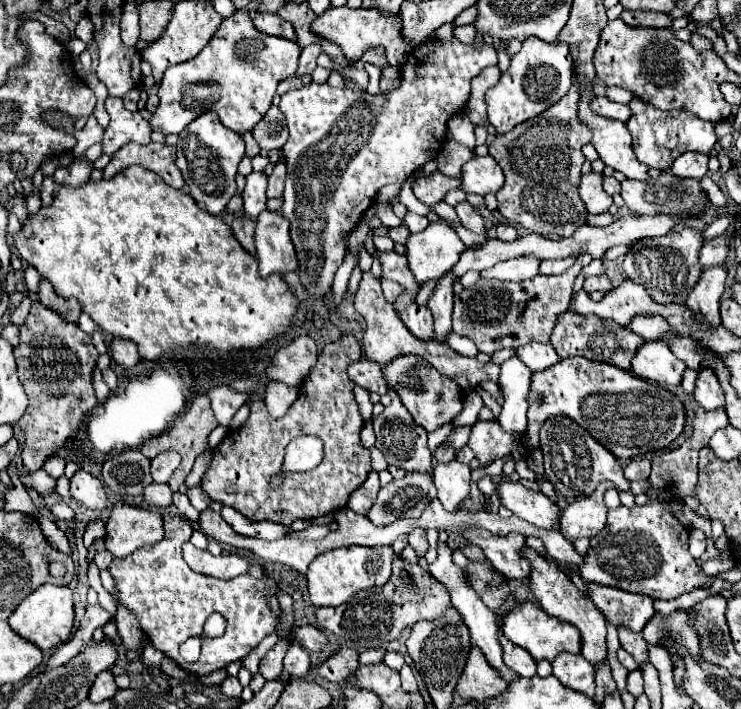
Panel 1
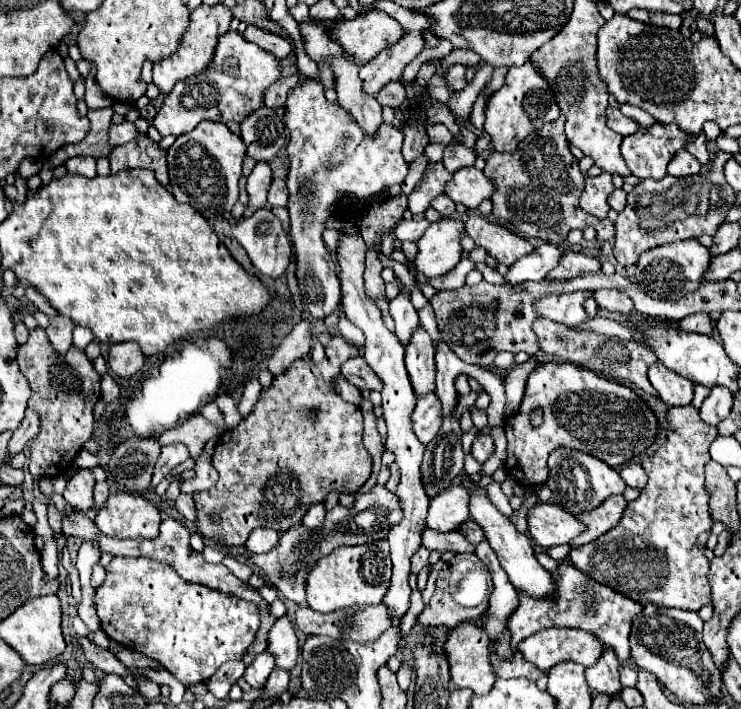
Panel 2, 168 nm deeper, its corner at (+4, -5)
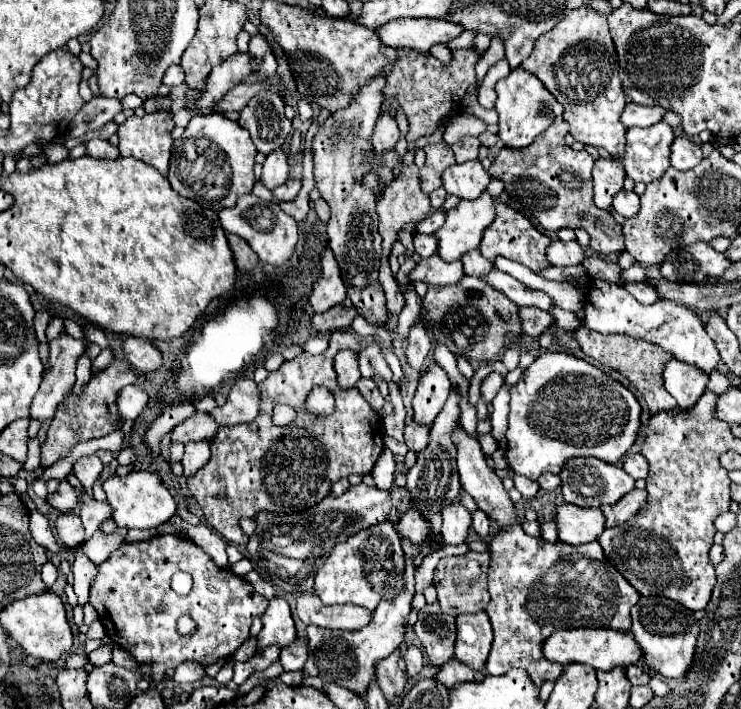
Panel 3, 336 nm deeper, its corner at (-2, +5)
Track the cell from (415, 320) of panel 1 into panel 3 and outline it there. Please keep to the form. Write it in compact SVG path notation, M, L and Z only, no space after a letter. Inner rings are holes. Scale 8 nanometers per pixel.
M431 364L427 372L421 376L415 398L413 398L413 420L427 428L433 426L437 414L443 410L447 396L451 392L451 384L447 374L439 364Z

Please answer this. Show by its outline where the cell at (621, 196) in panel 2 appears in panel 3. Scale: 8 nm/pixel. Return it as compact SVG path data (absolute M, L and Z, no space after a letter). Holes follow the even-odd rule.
M621 190L615 198L613 198L613 208L617 214L625 216L625 218L631 218L639 212L639 196L635 192L625 192Z

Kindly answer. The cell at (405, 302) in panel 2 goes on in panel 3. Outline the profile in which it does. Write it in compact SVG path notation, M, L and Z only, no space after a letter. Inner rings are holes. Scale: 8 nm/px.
M417 320L409 332L409 338L407 338L407 350L405 350L407 364L419 372L423 368L423 362L425 362L429 348L431 348L431 338L429 338L425 326Z

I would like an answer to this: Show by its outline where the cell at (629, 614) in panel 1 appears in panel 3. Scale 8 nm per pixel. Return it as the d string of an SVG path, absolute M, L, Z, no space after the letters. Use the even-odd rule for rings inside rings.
M511 524L499 528L493 534L491 554L495 556L495 564L491 564L491 572L487 572L491 594L487 614L491 618L495 638L485 664L485 674L501 676L511 668L523 668L535 686L543 686L547 680L555 682L563 672L561 664L547 660L541 652L543 642L553 632L567 628L609 628L609 622L613 630L625 632L631 628L629 610L637 604L639 592L635 592L635 588L631 588L631 584L605 560L599 542L569 546L557 540L555 544L551 544L545 542L541 536L527 536L519 524Z

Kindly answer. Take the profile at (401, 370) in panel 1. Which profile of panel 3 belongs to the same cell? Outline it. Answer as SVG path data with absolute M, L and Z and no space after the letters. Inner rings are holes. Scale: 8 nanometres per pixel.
M407 424L405 426L405 444L409 450L413 452L421 452L425 446L427 446L427 440L429 440L429 428L423 428L421 424Z

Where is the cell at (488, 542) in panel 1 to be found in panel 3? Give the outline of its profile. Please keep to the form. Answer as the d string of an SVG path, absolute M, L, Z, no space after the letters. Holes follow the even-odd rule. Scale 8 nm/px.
M415 510L401 512L395 522L397 522L395 528L401 538L415 542L415 540L423 540L423 536L427 536L427 520L423 520L423 516L419 516L419 512L415 512Z

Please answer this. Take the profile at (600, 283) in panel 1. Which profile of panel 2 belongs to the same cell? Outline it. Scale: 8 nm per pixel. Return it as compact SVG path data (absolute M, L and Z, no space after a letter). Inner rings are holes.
M597 290L597 292L593 292L593 298L599 304L599 308L603 308L607 312L625 312L627 314L633 310L631 298L617 290Z

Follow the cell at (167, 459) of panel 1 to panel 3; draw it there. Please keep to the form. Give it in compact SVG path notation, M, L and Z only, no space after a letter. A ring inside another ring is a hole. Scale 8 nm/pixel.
M195 412L191 418L183 420L171 434L173 442L189 442L189 440L205 440L215 436L219 424L207 412Z

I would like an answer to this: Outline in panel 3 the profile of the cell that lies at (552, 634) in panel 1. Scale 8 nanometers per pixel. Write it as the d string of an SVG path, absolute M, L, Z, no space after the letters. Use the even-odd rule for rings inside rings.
M571 628L571 630L561 630L555 632L553 636L547 638L547 642L543 644L543 654L547 660L559 662L559 664L571 664L571 662L579 662L579 664L589 664L595 670L613 670L617 666L625 668L631 664L637 664L643 660L643 650L639 644L635 644L635 638L631 636L631 632L617 632L611 628Z

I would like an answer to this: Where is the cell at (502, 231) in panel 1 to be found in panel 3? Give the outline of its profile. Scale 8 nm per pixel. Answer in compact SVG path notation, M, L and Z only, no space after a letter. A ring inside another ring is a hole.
M497 202L497 216L495 216L491 228L487 228L487 232L483 234L483 240L479 244L479 250L481 250L481 254L489 262L493 262L497 256L505 256L509 260L515 260L515 262L527 266L533 272L539 272L539 270L551 266L549 260L547 260L547 256L545 256L545 250L547 250L549 244L551 244L551 238L545 236L545 234L541 234L531 224L529 218L525 218L521 212L513 210L511 206L503 204L503 202Z

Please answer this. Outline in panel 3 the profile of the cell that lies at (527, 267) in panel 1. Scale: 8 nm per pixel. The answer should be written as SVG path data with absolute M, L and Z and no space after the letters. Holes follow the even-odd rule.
M555 240L547 248L547 258L551 260L553 266L573 266L573 264L583 262L585 252L577 242L567 242L565 244L561 240Z

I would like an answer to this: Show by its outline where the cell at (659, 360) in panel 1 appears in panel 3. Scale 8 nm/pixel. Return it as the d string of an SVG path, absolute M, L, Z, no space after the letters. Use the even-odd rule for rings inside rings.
M671 360L663 372L665 390L677 400L681 410L689 410L701 398L707 388L709 376L699 372L693 364L685 364L679 360Z

